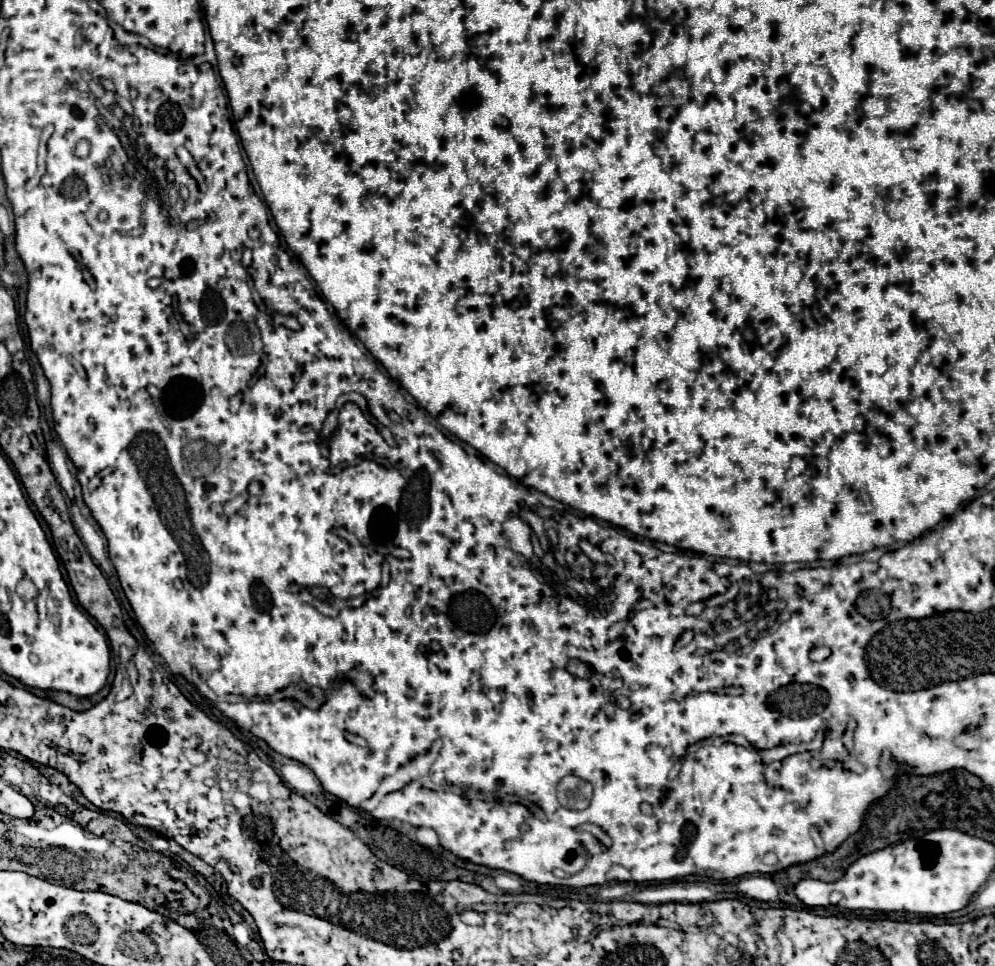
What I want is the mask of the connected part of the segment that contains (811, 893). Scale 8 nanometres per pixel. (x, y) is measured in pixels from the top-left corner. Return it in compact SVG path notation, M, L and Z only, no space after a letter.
M811 878L799 880L795 884L795 894L799 900L807 900L807 904L819 904L819 900L823 900L823 906L827 906L827 896L831 896L831 892L823 888L821 880L819 884L811 884Z

